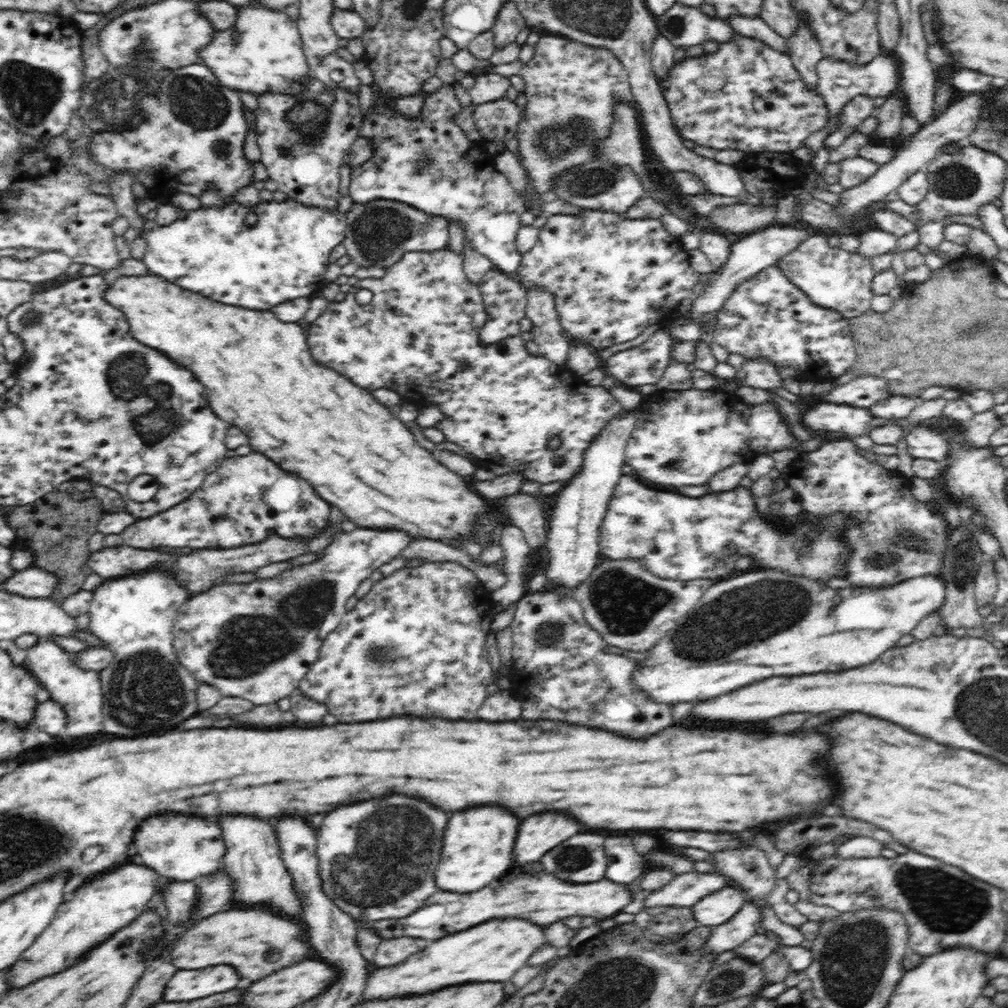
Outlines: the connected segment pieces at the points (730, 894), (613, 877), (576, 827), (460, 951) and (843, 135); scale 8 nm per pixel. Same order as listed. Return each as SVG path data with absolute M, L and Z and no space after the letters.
M730 885L701 898L691 909L700 925L714 928L732 918L745 901L744 891Z
M608 836L604 842L604 852L608 857L605 878L612 882L628 885L647 872L643 856L634 850L628 836Z
M542 812L524 820L516 836L512 867L539 862L546 852L576 832L580 832L580 822L568 814Z
M508 917L507 919L488 919L472 928L444 936L422 952L412 954L406 962L380 968L370 974L362 1000L370 998L390 998L404 994L426 996L432 991L446 986L460 986L482 982L504 983L512 979L515 973L527 965L528 958L542 945L546 945L544 927L528 919Z
M856 96L847 102L840 114L840 128L834 130L824 140L824 147L831 147L832 149L840 148L842 142L852 134L855 126L858 126L863 120L874 116L874 100L870 96Z

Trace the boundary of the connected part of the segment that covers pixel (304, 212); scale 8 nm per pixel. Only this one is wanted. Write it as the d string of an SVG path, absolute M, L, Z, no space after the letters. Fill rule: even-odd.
M290 197L282 202L261 200L251 209L248 206L244 206L244 204L232 202L217 207L200 206L198 209L188 211L187 213L188 215L185 218L176 219L174 222L161 227L157 226L155 229L142 234L147 244L142 262L146 264L150 273L154 273L167 281L174 282L174 284L178 284L178 286L182 286L182 288L186 288L186 290L204 294L204 296L208 296L208 298L212 298L212 300L216 300L216 302L236 304L236 306L244 306L244 308L252 308L252 310L270 310L273 306L286 302L286 300L289 301L302 297L312 298L315 294L320 293L328 283L324 278L324 272L326 272L328 264L331 263L329 256L331 255L332 249L345 239L347 223L346 215L338 211L338 209L330 211L322 207L308 206ZM248 212L257 214L257 222L254 225L246 225L244 223L244 218L246 218Z

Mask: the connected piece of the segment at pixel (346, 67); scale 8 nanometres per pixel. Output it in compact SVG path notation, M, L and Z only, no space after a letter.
M335 53L322 58L322 60L312 68L312 77L319 79L326 87L343 90L350 90L356 95L361 85L359 77L354 71L354 67L340 58Z

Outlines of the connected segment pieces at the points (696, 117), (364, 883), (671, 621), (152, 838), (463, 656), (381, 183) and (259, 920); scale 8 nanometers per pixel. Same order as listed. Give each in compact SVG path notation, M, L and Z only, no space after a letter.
M738 34L736 40L732 42L726 42L718 46L718 50L714 54L703 54L702 52L690 53L687 58L684 58L682 62L675 62L668 78L664 82L659 82L660 89L662 89L662 95L664 95L668 108L671 112L673 123L676 125L680 136L686 140L692 140L696 145L708 147L716 150L738 150L743 153L758 153L758 152L793 152L798 148L804 146L804 140L808 136L812 136L814 132L822 130L825 126L828 126L828 107L824 103L824 99L817 92L817 88L811 90L800 76L800 72L794 68L794 63L790 59L789 54L783 54L774 48L771 48L768 44L765 44L758 38L749 38Z
M404 794L380 798L376 808L374 800L336 808L322 820L322 830L317 830L316 855L324 893L356 920L374 922L411 915L439 889L435 870L446 822L444 810Z
M603 557L601 560L591 575L572 590L572 596L580 603L588 625L604 638L604 642L629 651L650 650L672 632L680 620L687 619L691 608L701 601L704 591L712 586L710 579L680 582L658 578L642 560L606 560Z
M166 814L166 816L152 816L140 824L134 834L136 846L136 862L146 865L156 871L163 878L175 881L189 881L199 876L210 875L222 868L222 858L225 845L222 830L214 820L202 820L198 816L184 816L184 814Z
M427 562L418 568L401 568L389 576L373 583L370 591L349 611L344 613L342 622L334 632L326 635L319 655L314 664L308 669L304 678L298 685L298 695L304 695L314 699L320 704L328 706L328 712L338 718L338 722L368 722L368 720L380 720L380 718L392 718L392 716L438 716L438 718L450 718L450 720L472 720L476 718L478 708L484 704L490 694L487 686L492 682L492 665L486 649L488 634L493 620L493 602L491 593L485 585L479 581L474 572L456 562Z
M444 84L439 90L436 90L436 92L427 94L423 102L420 117L413 119L406 119L406 117L404 117L396 109L396 98L394 98L394 96L389 96L388 99L389 101L387 104L389 105L387 106L387 109L384 109L384 107L372 107L365 115L365 117L362 118L361 125L358 128L358 136L369 139L371 144L373 144L373 157L370 160L364 162L362 166L354 168L352 173L352 186L350 192L353 202L367 203L378 199L400 201L401 203L409 204L410 206L413 206L422 212L426 212L434 216L443 216L450 223L459 222L465 231L465 236L467 236L474 250L478 251L478 253L484 255L484 257L492 261L492 268L498 269L504 273L516 275L522 257L521 252L517 249L515 238L518 229L521 227L520 215L525 211L524 199L522 199L522 197L520 197L520 195L514 191L514 187L512 187L510 184L508 177L505 174L502 174L495 167L495 160L486 150L484 142L478 144L468 140L462 129L460 129L460 126L458 126L458 124L456 124L454 121L456 119L456 114L462 110L462 106L460 105L460 102L454 93L452 84Z
M236 906L232 910L222 910L200 920L198 924L193 924L190 930L174 942L170 958L177 970L196 970L214 964L228 964L234 966L242 978L256 982L276 970L282 970L312 956L312 948L304 938L304 928L306 925L302 921L279 914L266 906Z

